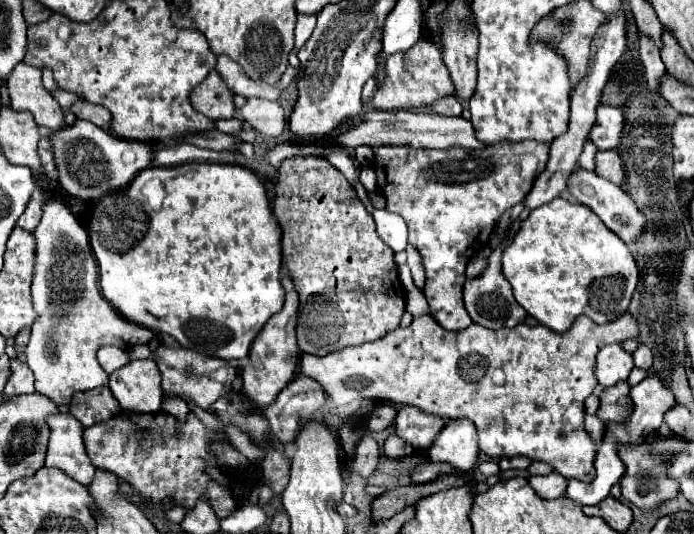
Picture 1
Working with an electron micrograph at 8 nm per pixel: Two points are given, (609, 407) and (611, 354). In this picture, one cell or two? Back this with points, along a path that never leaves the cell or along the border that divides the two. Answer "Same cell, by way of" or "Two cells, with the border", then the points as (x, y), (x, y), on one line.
Two cells, with the border (605, 388), (613, 387), (616, 383), (619, 383), (621, 380), (627, 380)

